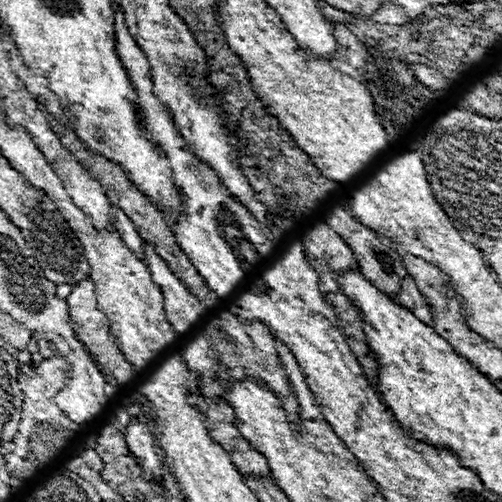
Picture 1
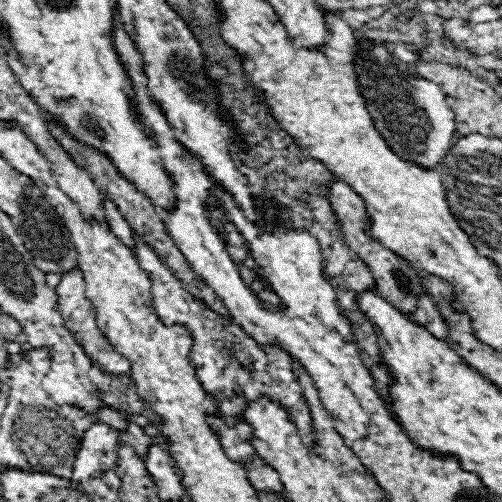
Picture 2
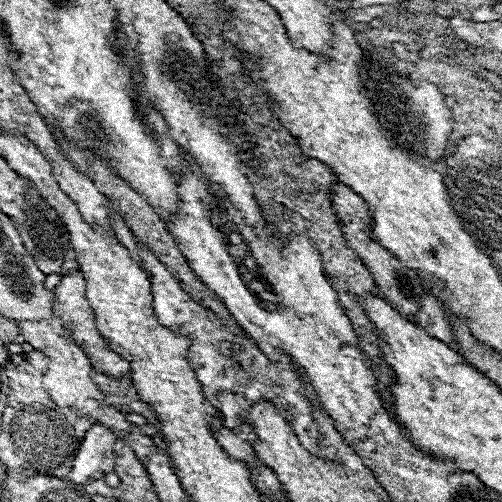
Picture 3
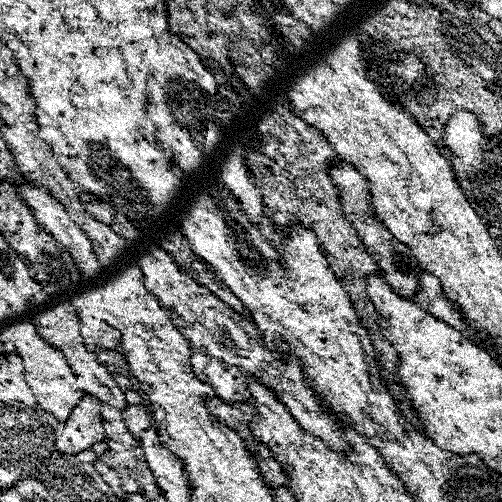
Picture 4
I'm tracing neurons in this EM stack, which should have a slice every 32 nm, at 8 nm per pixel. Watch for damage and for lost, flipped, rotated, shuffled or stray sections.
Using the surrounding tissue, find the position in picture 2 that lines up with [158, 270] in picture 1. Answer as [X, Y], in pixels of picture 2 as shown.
[146, 257]

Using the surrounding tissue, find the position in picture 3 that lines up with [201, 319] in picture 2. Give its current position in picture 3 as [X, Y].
[201, 319]

